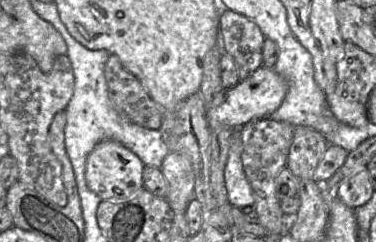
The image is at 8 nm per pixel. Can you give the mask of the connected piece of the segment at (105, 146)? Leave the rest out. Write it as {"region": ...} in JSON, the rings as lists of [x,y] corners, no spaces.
{"region":[[[104,139],[86,158],[86,184],[101,200],[124,202],[143,189],[143,167],[139,157],[120,142]]]}

